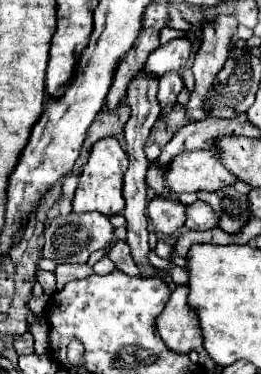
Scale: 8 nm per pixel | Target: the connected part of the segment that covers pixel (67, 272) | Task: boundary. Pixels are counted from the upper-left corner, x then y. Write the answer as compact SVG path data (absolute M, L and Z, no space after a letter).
M59 265L59 267L55 269L55 275L57 275L57 289L61 291L67 281L83 279L83 277L89 277L91 273L93 273L93 269L91 269L89 265Z

